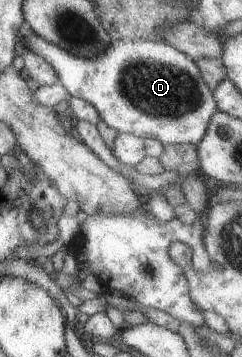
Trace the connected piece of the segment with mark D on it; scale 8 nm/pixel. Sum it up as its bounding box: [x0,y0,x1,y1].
[17,24,218,146]

